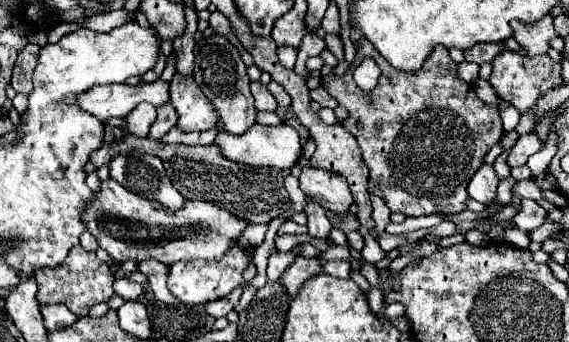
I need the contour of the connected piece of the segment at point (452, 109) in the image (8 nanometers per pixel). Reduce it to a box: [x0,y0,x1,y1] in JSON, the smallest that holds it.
[323,39,505,217]

